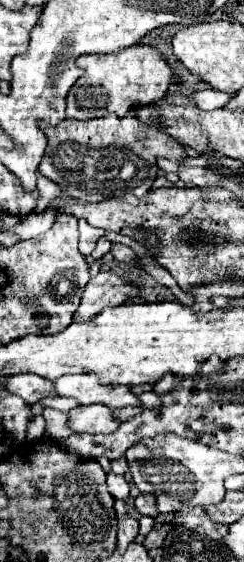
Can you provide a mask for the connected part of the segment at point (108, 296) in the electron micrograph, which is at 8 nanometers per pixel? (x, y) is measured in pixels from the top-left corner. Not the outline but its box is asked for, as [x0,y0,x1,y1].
[75,271,139,321]

